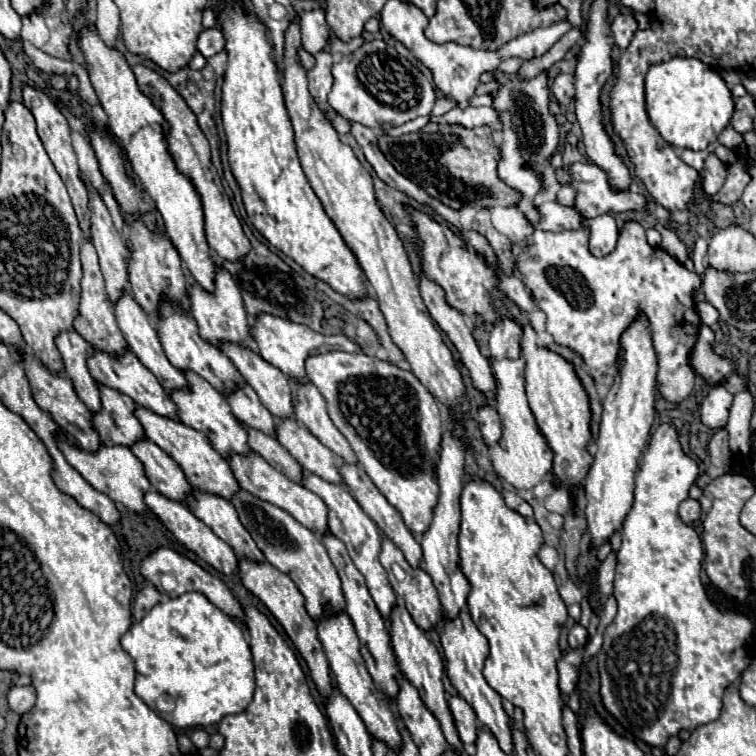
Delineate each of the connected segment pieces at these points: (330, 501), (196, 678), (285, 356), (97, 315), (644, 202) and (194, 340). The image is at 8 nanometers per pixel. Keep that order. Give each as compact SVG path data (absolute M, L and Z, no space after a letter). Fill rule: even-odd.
M305 472L303 478L305 478L305 488L309 488L317 496L321 496L321 500L327 504L327 508L329 508L329 528L331 528L331 534L337 536L347 546L347 552L349 552L353 564L357 566L357 570L367 580L367 588L369 588L373 600L377 604L377 610L381 612L383 620L389 624L389 614L391 614L391 608L397 604L397 596L395 596L395 592L393 592L393 588L391 588L391 584L387 580L385 568L379 562L381 536L379 536L377 524L363 512L363 508L357 504L357 500L349 494L347 488L343 488L339 484L325 482L323 478L319 478L315 474L309 474L309 472Z
M187 592L177 598L165 598L159 602L141 622L135 622L125 636L121 638L123 650L135 660L137 680L135 680L135 694L163 720L177 728L197 728L217 724L227 714L243 712L249 702L253 700L255 678L253 678L253 660L251 650L245 640L243 628L223 614L217 606L213 606L203 594ZM169 694L173 698L175 708L163 712L157 708L157 700Z
M261 314L255 320L255 326L251 330L257 346L259 346L259 354L263 356L263 360L267 360L269 364L273 364L275 368L279 368L281 372L285 372L291 380L301 380L303 384L309 382L307 374L305 374L305 358L315 356L315 354L325 354L325 352L333 352L333 350L343 350L343 352L359 352L361 348L351 342L347 336L325 336L319 332L313 332L309 326L303 324L293 324L289 320L271 316L271 314Z
M89 240L83 242L81 248L81 262L83 262L83 280L81 280L81 304L79 304L79 318L75 320L75 330L91 344L93 348L105 348L105 352L125 352L129 348L125 344L125 338L121 336L121 330L117 328L117 320L113 314L113 304L107 298L105 292L105 280L97 262L97 252Z
M577 162L569 168L569 174L571 186L577 190L575 206L589 218L595 218L603 212L649 212L647 196L631 190L615 190L609 184L607 172L597 164Z
M169 300L161 302L161 318L157 320L157 332L159 332L161 344L165 348L169 362L177 370L185 372L185 368L189 368L189 372L197 372L201 378L209 380L209 384L213 384L213 388L217 388L217 392L221 392L223 396L229 396L237 386L245 384L243 376L237 372L233 362L219 348L211 346L209 342L205 342L199 336L193 316L189 312L185 312L183 308L173 308L169 304Z

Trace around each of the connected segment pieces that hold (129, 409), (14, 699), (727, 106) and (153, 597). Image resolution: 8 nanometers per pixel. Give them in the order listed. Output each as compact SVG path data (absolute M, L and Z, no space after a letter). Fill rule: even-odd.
M99 386L103 408L99 414L93 414L93 424L101 436L103 444L121 444L131 446L145 438L145 430L135 416L135 402L113 390Z
M11 686L9 694L7 694L7 702L9 702L9 708L17 714L25 714L33 708L35 704L35 688L33 686Z
M671 58L649 68L645 78L647 114L665 142L675 148L705 150L731 124L733 94L721 74L697 58Z
M153 584L145 586L145 588L137 594L137 598L135 598L135 602L133 602L133 618L135 618L135 620L141 620L159 600L161 600L161 592L157 592L157 588L155 588Z

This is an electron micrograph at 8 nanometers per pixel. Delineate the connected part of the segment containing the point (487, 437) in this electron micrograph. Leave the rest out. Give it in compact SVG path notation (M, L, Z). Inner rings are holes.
M483 404L483 406L479 406L477 420L479 420L479 428L481 428L485 444L489 444L489 446L497 444L501 438L501 422L499 422L497 410L491 404Z

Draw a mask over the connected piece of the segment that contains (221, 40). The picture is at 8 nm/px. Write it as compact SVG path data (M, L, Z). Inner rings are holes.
M207 28L199 34L199 40L197 40L197 50L205 56L205 58L211 58L213 54L221 52L225 48L225 36L219 28Z

